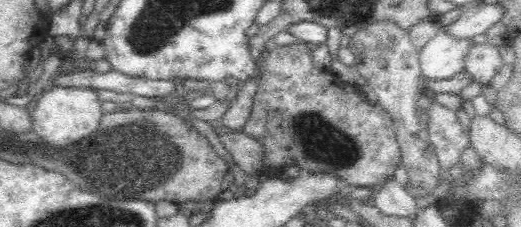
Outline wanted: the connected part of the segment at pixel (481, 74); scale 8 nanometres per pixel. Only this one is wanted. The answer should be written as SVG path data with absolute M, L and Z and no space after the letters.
M481 42L472 47L468 53L467 72L475 78L479 84L490 84L491 80L500 73L505 61L501 57L498 46L488 46Z

